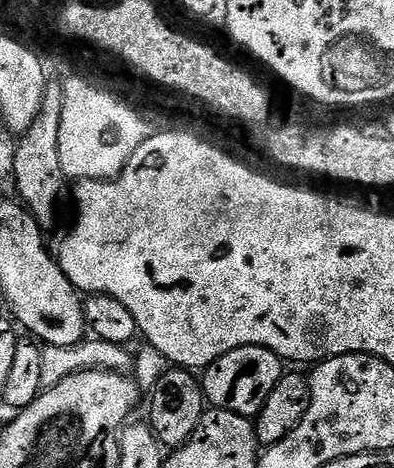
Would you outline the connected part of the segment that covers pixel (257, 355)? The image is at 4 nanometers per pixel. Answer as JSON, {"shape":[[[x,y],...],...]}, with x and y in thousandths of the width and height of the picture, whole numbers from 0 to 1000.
{"shape":[[[629,737],[596,750],[576,750],[576,759],[546,767],[546,776],[536,776],[530,786],[518,791],[508,816],[520,835],[523,859],[538,872],[642,895],[678,861],[688,835],[698,835],[698,818],[708,818],[716,801],[718,774],[711,763],[683,746]]]}

